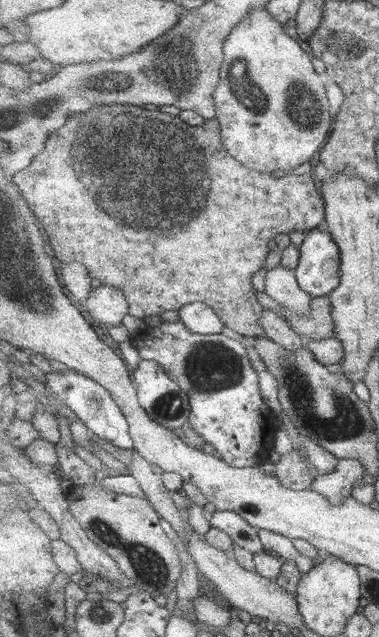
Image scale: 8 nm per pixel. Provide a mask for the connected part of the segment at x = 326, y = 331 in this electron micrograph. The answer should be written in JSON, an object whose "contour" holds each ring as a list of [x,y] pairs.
{"contour":[[[265,291],[259,293],[259,300],[265,308],[281,313],[289,325],[302,337],[307,336],[316,341],[335,337],[335,324],[331,315],[333,307],[329,296],[313,298],[311,300],[311,314],[301,314],[301,316],[297,312],[283,308]]]}

